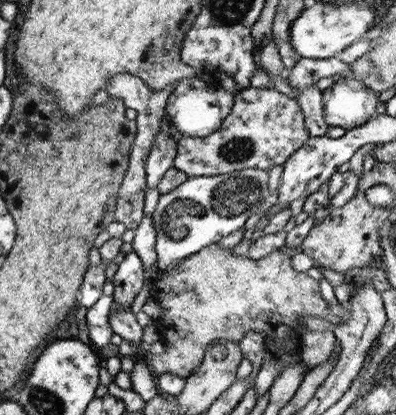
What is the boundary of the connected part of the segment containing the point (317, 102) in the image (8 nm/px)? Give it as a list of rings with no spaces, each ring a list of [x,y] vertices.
[[[338,56],[325,60],[302,58],[292,69],[284,70],[284,78],[297,91],[294,99],[304,110],[305,128],[312,138],[326,136],[329,131],[329,125],[323,116],[322,92],[316,87],[316,82],[334,74],[351,76],[350,66],[351,64],[344,64]]]

